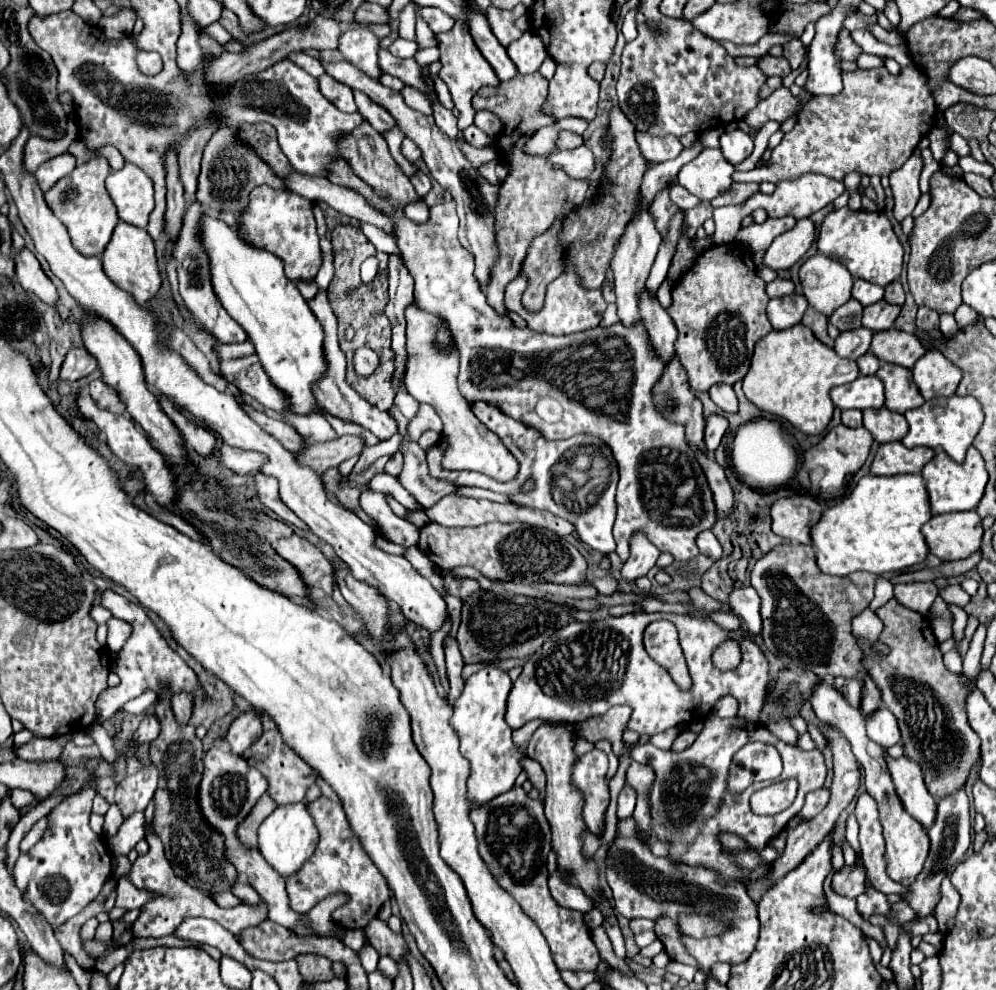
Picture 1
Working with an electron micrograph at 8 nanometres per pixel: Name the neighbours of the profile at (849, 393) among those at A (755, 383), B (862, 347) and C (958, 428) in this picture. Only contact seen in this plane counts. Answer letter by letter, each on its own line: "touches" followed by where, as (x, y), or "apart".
A: touches (839, 385)
B: apart
C: apart

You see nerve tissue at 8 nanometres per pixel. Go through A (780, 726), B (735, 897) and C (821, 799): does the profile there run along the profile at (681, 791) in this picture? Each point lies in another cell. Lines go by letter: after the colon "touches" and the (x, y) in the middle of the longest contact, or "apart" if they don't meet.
A: touches (778, 737)
B: touches (706, 867)
C: touches (805, 796)

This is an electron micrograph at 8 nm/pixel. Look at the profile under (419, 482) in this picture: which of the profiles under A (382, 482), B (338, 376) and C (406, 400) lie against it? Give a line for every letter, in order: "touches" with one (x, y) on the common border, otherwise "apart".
A: touches (409, 493)
B: touches (393, 419)
C: touches (401, 411)

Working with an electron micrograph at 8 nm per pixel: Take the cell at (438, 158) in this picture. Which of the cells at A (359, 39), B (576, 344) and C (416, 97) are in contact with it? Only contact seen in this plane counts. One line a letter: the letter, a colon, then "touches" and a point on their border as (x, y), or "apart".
A: touches (361, 69)
B: touches (464, 247)
C: touches (412, 107)

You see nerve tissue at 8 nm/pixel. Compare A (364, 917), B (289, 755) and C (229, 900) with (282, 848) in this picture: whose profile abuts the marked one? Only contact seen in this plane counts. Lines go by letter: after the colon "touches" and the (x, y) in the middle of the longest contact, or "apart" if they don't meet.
A: touches (317, 842)
B: touches (290, 803)
C: apart

